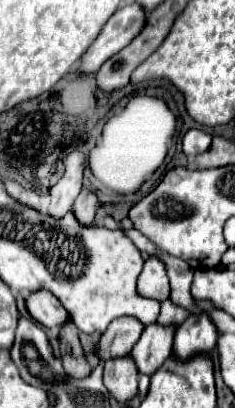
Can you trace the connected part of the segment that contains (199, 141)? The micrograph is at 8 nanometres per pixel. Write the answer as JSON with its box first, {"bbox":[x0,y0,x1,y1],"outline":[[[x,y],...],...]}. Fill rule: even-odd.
{"bbox":[183,129,211,157],"outline":[[[189,129],[183,137],[183,153],[187,157],[195,157],[203,151],[207,151],[211,145],[211,135],[201,129]]]}

